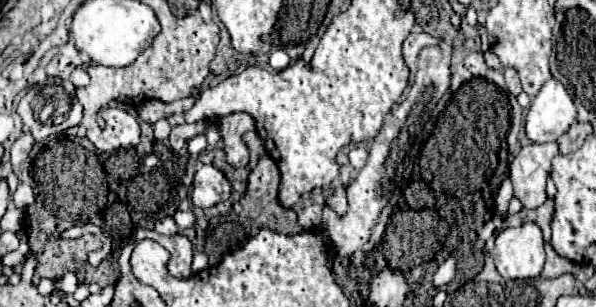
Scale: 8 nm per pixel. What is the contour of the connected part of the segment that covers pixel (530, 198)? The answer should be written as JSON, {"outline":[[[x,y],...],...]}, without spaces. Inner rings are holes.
{"outline":[[[528,144],[510,164],[510,180],[514,198],[528,210],[536,210],[546,202],[546,180],[550,162],[558,154],[558,144]]]}

